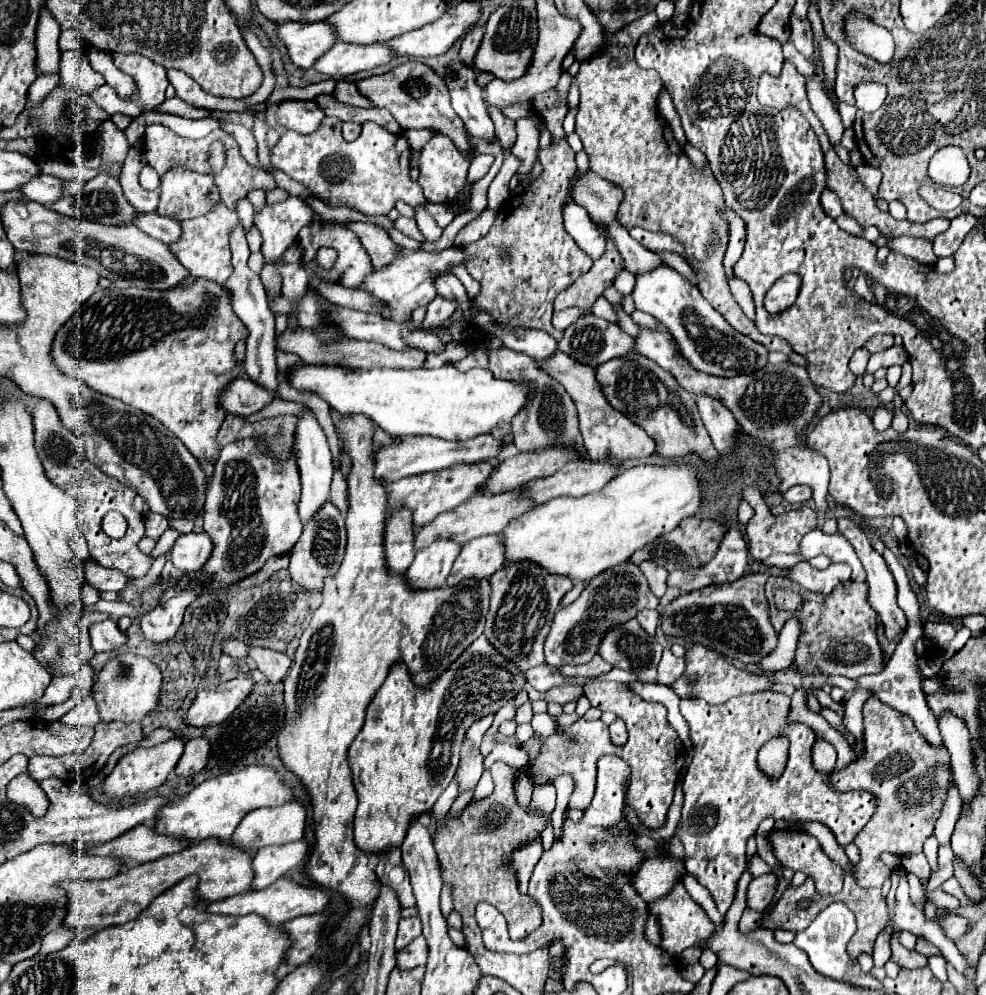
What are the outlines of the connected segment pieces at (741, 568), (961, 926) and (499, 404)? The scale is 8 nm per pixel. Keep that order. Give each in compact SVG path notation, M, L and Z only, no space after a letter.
M730 527L722 539L722 545L720 545L716 557L708 565L704 565L696 573L674 571L668 577L668 585L676 585L682 589L682 593L686 593L686 591L702 589L710 583L714 583L714 585L732 583L746 573L746 567L748 567L746 541L744 541L740 529Z
M944 913L938 923L940 923L940 927L944 929L946 937L948 937L950 941L954 941L954 943L956 943L960 937L964 937L966 931L968 931L968 919L966 919L966 917L960 917L960 915L954 915L954 913Z
M304 365L296 367L290 375L290 383L296 389L308 389L318 393L330 407L340 413L362 413L368 415L380 429L390 435L432 435L440 439L474 439L476 435L492 433L498 423L512 421L530 397L526 381L506 381L496 379L490 369L470 369L466 373L458 371L454 365L444 365L440 369L356 369L348 371L342 367L324 365Z

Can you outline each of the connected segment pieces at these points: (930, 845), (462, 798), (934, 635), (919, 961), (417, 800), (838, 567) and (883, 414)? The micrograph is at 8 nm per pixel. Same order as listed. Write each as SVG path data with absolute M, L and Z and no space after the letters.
M934 837L926 839L926 843L924 843L924 855L926 855L928 863L930 863L930 869L936 871L938 869L938 841Z
M470 790L462 792L457 796L450 808L449 813L451 817L456 817L456 815L458 815L458 813L460 813L460 811L462 811L462 809L464 809L464 807L466 807L468 803L470 803L470 801L472 800L473 793L474 790Z
M926 623L924 625L924 633L934 643L948 643L948 641L954 639L956 629L950 623Z
M894 929L894 933L891 935L890 945L892 950L892 960L900 967L904 967L907 969L916 969L925 967L928 964L928 959L922 955L917 953L915 950L904 949L902 945L900 945L900 929Z
M480 635L460 655L460 659L456 659L456 663L448 667L448 671L440 673L434 683L428 683L428 687L416 687L412 683L408 667L404 667L404 663L394 663L380 691L376 691L376 695L368 703L364 727L360 729L348 751L352 779L358 793L358 809L354 817L356 845L362 851L376 853L392 845L398 847L412 817L432 807L454 777L460 761L464 733L470 729L470 725L490 713L496 713L502 705L512 701L522 691L524 683L526 675L516 667L516 663L504 659L504 655L500 655L500 651L496 651L496 647L492 647L492 643L488 643L484 635Z
M796 563L796 567L782 569L782 571L784 577L790 579L794 585L824 595L828 595L838 583L850 579L850 567L846 563L832 563L824 571L812 569L808 563Z
M876 409L874 417L872 417L872 423L876 425L878 431L886 431L890 427L890 421L892 421L892 411L888 411L888 409Z

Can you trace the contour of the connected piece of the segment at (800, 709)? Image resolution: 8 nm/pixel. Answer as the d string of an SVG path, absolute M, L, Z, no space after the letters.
M804 687L796 689L791 696L790 721L800 721L800 723L806 723L806 725L816 725L816 727L812 727L816 733L826 733L826 731L832 729L832 725L828 725L828 721L820 713L808 709Z

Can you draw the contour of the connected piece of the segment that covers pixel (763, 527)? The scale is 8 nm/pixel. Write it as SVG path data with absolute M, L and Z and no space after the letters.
M750 487L744 489L744 499L754 509L754 517L746 525L746 535L748 535L750 555L758 561L764 561L774 553L796 553L800 549L800 539L817 526L816 514L810 507L802 507L802 509L782 513L782 515L772 515L768 505L764 503L762 495L756 489L750 489Z

